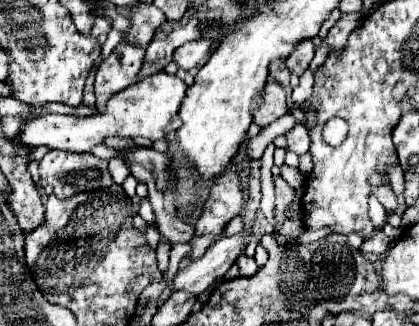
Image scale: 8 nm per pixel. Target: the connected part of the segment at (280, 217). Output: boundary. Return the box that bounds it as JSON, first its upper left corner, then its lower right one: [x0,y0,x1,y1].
[272,175,296,235]

